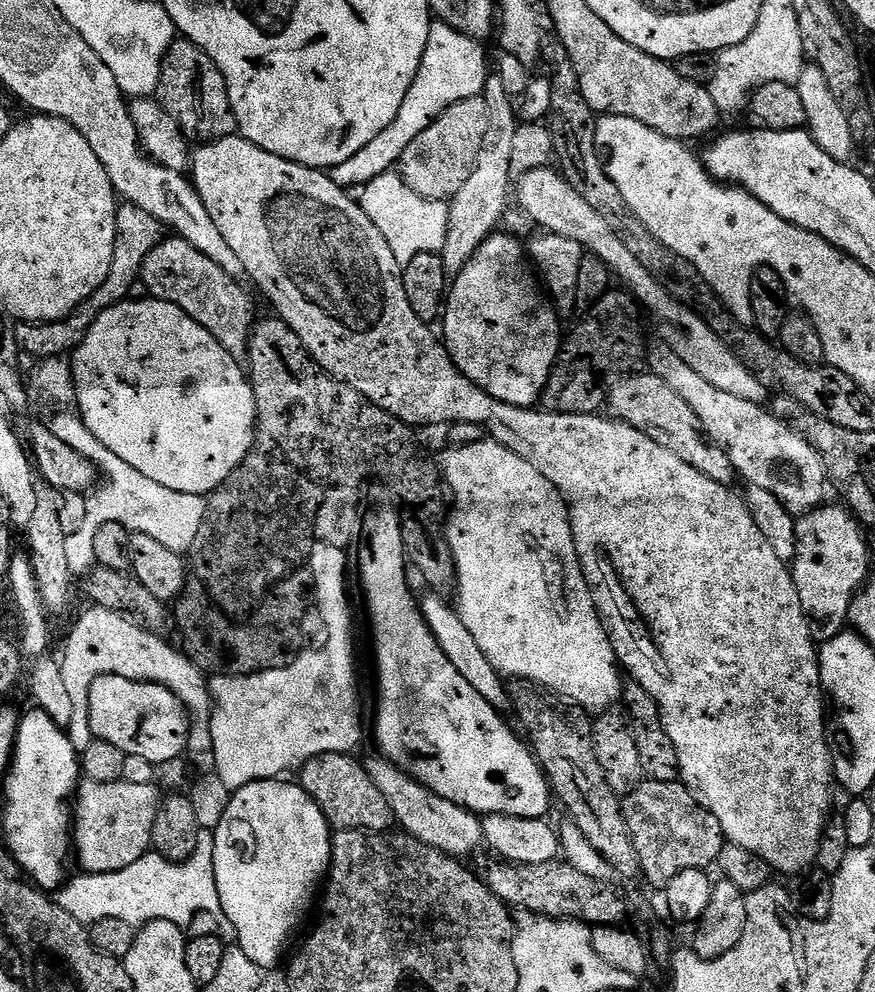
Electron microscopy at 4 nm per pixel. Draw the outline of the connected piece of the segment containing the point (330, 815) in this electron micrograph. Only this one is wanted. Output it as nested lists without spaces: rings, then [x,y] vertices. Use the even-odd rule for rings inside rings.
[[[347,752],[322,754],[310,758],[298,772],[300,787],[314,798],[329,825],[336,830],[383,834],[396,824],[396,815],[390,810],[390,802],[374,786],[374,778],[365,770],[363,763]]]

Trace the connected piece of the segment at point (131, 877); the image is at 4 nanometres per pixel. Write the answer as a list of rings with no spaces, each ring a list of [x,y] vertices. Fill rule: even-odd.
[[[200,828],[194,844],[194,852],[182,863],[166,860],[150,850],[131,866],[110,874],[81,873],[72,877],[57,891],[57,904],[73,915],[80,924],[90,928],[104,918],[121,919],[128,925],[140,928],[150,921],[174,922],[186,928],[190,921],[202,913],[211,914],[221,939],[235,941],[233,924],[224,916],[218,898],[218,882],[214,878],[214,831]]]

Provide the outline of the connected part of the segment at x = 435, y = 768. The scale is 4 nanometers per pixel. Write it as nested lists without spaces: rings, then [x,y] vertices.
[[[376,504],[369,512],[367,509],[362,516],[358,537],[360,580],[364,583],[365,594],[368,595],[368,616],[372,619],[372,644],[376,647],[376,684],[380,687],[380,697],[376,700],[376,744],[380,747],[379,755],[389,760],[395,768],[402,769],[405,774],[422,786],[426,786],[434,794],[454,802],[459,808],[467,808],[469,812],[484,816],[517,816],[531,820],[547,817],[548,807],[554,804],[554,793],[548,787],[548,778],[544,775],[544,769],[541,768],[540,763],[536,761],[531,747],[521,737],[520,741],[512,733],[511,726],[504,721],[505,717],[497,712],[494,706],[490,706],[490,702],[486,702],[486,698],[482,698],[482,694],[478,694],[478,690],[474,690],[474,686],[470,686],[470,682],[466,682],[462,674],[458,674],[457,668],[450,663],[450,658],[442,654],[442,646],[438,646],[438,638],[434,638],[434,634],[430,634],[430,626],[426,626],[424,615],[420,613],[417,597],[412,597],[412,592],[408,589],[410,564],[404,550],[404,526],[401,513],[396,513],[397,505],[392,504]]]

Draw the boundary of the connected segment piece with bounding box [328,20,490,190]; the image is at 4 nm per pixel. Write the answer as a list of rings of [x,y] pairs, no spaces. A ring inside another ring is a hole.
[[[433,21],[418,74],[407,90],[406,99],[402,102],[394,122],[390,122],[373,142],[368,142],[362,150],[358,150],[353,158],[330,168],[328,173],[331,180],[345,190],[352,189],[353,185],[357,188],[363,187],[384,172],[391,171],[399,163],[407,146],[450,105],[481,95],[490,68],[486,66],[486,54],[479,44],[481,43],[475,37],[450,27],[444,21]]]

